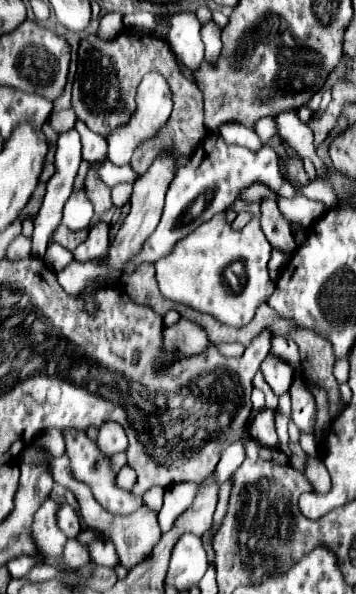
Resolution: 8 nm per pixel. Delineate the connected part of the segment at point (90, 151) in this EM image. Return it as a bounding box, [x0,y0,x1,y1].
[75,120,107,164]

